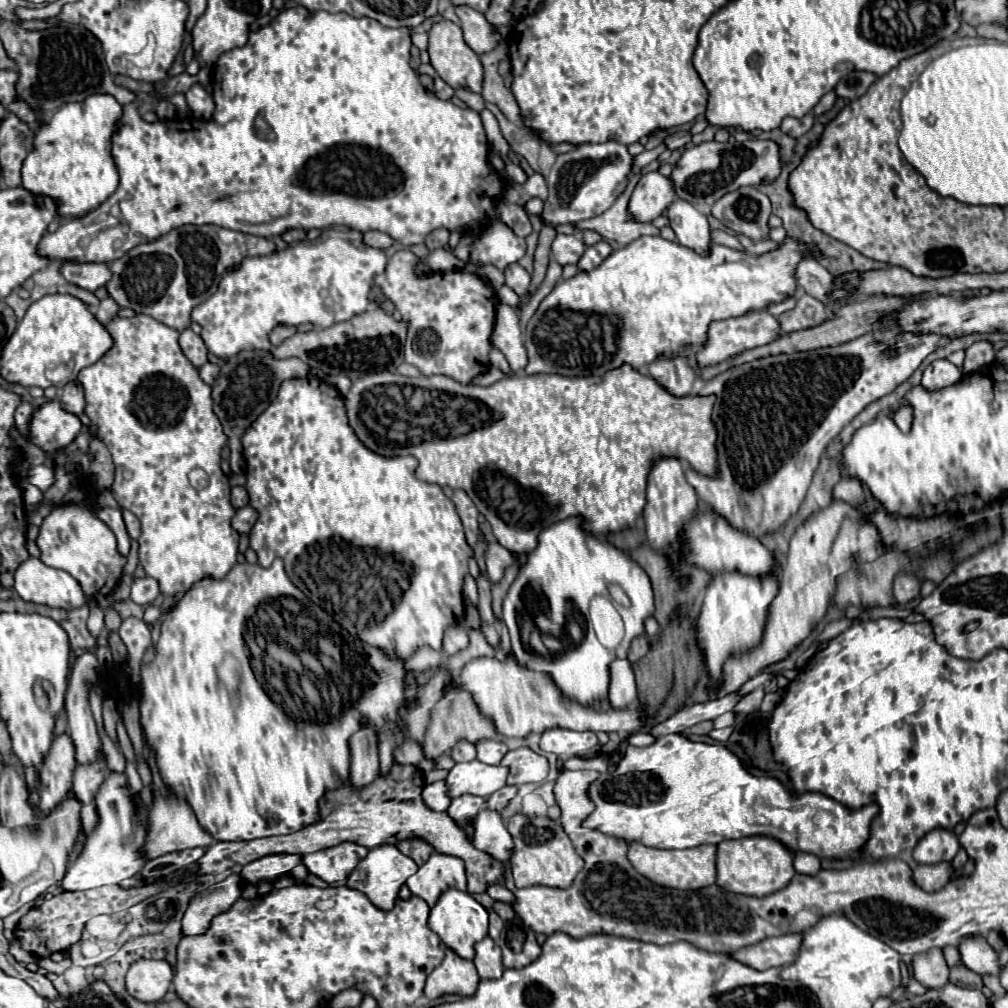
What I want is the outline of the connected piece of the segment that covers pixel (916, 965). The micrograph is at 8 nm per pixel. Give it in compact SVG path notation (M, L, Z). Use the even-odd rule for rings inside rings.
M931 948L929 952L913 956L913 972L915 980L925 984L927 988L943 988L945 984L949 984L949 966L943 958L941 948Z

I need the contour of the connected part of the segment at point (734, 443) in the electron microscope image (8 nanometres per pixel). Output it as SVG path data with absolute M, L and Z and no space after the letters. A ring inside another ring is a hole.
M875 332L845 342L835 348L821 348L795 354L777 354L759 358L741 366L733 366L727 372L709 380L701 394L715 394L717 402L713 408L713 422L719 430L717 458L719 476L707 478L695 470L687 470L687 480L695 488L697 496L711 506L711 510L723 516L733 528L747 532L755 538L777 532L793 514L797 514L801 502L805 500L807 488L811 484L813 472L819 466L819 458L827 444L843 430L843 426L853 420L867 404L893 392L901 382L905 382L917 366L929 356L943 338L937 334L899 334L899 332ZM885 348L897 348L897 358L885 358ZM751 500L757 500L759 520L753 524L755 514L751 512Z

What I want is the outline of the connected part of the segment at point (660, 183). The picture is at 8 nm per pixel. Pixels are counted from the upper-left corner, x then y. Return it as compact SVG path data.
M653 170L643 174L637 182L629 202L629 212L639 222L651 222L653 218L661 216L673 200L673 180L659 174L659 170Z

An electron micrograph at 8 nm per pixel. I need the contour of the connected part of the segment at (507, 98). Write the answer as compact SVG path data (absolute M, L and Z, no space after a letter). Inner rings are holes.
M493 50L481 56L481 64L485 68L485 80L483 80L483 92L481 96L485 98L485 102L493 102L499 106L499 110L511 120L521 124L521 110L517 106L517 100L511 94L511 88L505 86L503 78L497 72L497 64L499 60L507 58L509 50Z

